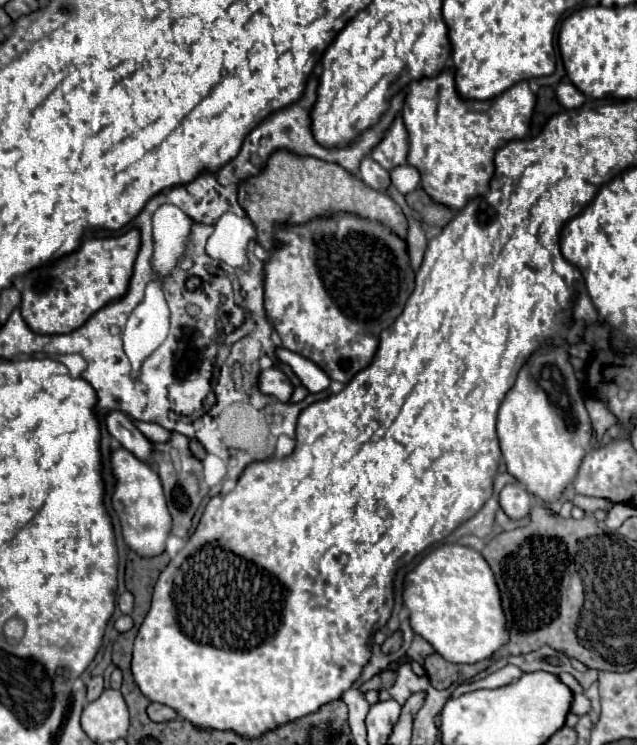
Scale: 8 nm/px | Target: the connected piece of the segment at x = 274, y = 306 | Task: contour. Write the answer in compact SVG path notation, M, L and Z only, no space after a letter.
M333 213L301 225L275 225L273 239L277 245L269 251L263 279L265 311L281 337L281 345L329 371L327 377L343 385L371 363L379 345L379 333L397 319L415 285L407 243L379 221L359 221L355 213Z

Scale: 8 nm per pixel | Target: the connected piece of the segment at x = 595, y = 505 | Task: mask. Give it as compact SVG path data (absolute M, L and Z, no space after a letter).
M575 495L573 503L577 507L581 507L585 513L595 513L597 509L611 509L615 503L611 503L609 499L601 499L601 497L587 497L587 495Z

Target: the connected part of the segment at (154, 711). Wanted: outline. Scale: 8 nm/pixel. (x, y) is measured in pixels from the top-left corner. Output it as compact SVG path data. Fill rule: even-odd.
M151 703L149 709L147 709L147 713L149 713L149 717L151 717L153 721L179 719L179 715L177 715L175 709L171 709L171 707L167 707L167 705L161 705L161 703Z

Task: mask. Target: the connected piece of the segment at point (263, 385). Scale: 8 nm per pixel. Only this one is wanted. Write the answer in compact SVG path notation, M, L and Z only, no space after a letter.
M271 367L271 369L265 369L259 373L259 389L261 389L261 393L273 395L283 403L287 403L293 393L291 381L277 367Z

